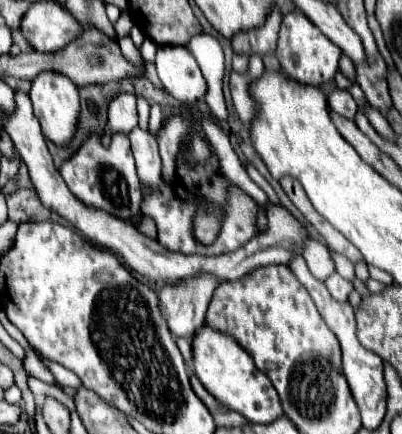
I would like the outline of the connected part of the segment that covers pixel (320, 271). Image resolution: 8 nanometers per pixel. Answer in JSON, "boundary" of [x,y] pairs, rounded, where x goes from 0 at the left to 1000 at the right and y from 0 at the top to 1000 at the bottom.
{"boundary":[[[779,546],[759,555],[754,597],[759,597],[759,606],[764,606],[764,615],[774,620],[774,629],[779,629],[784,643],[808,647],[818,634],[833,629],[833,606],[828,606],[828,597],[823,597],[818,574],[813,574],[803,560],[784,555]]]}

